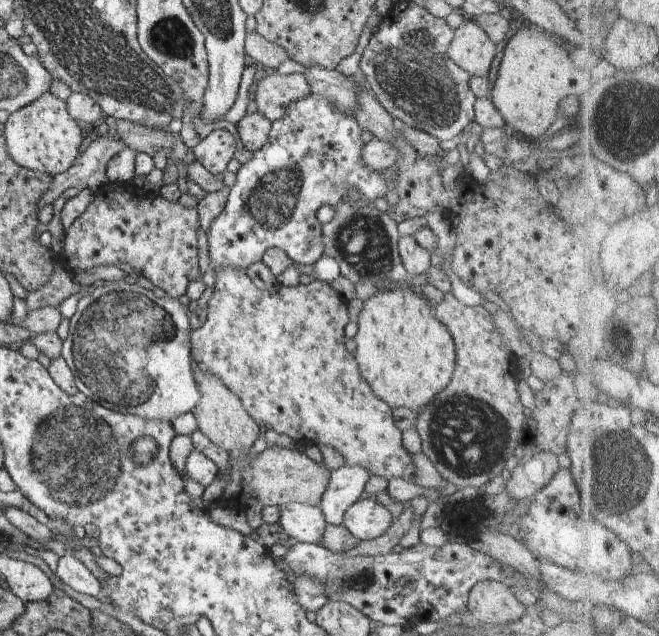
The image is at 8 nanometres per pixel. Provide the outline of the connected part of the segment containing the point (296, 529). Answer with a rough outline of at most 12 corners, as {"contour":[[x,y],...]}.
{"contour":[[289,502],[278,524],[300,543],[319,544],[319,507]]}

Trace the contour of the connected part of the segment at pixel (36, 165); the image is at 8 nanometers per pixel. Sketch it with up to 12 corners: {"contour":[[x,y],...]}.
{"contour":[[49,90],[10,113],[16,164],[52,176],[74,164],[80,126]]}

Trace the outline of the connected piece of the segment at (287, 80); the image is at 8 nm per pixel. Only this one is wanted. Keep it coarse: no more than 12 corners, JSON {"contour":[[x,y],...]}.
{"contour":[[276,70],[258,83],[258,112],[280,120],[292,103],[310,95],[301,73]]}

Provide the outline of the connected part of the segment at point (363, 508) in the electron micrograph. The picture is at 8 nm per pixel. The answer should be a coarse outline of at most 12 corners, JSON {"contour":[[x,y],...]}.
{"contour":[[381,503],[348,507],[343,525],[361,541],[382,536],[393,521]]}

